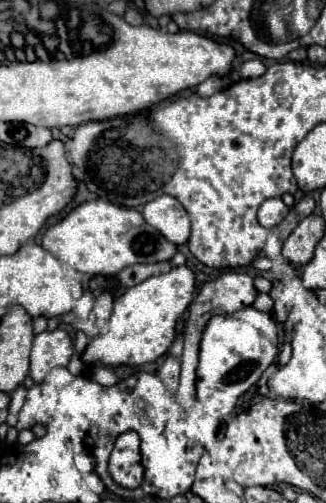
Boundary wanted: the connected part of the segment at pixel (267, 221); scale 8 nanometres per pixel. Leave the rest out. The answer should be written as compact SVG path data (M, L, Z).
M275 197L275 199L267 199L261 203L261 207L257 211L257 219L263 227L271 229L277 223L281 223L287 213L289 213L289 207L279 197Z

